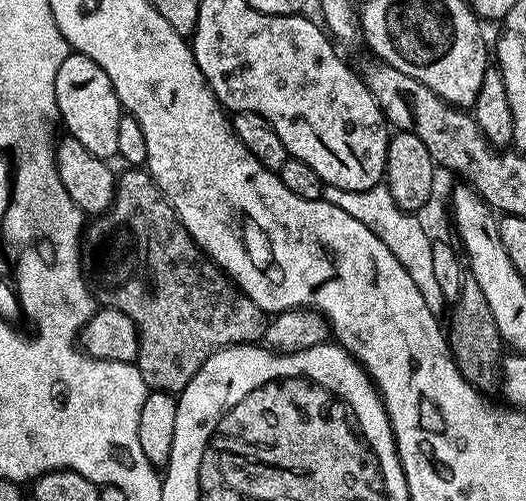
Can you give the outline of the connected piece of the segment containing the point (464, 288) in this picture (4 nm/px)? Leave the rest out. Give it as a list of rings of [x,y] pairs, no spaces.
[[[470,275],[464,276],[459,286],[457,304],[459,306],[451,313],[451,333],[449,329],[451,358],[460,375],[475,386],[476,390],[488,391],[494,385],[496,388],[501,381],[501,354],[505,346],[497,331],[497,323],[493,323],[493,311],[489,311],[489,303],[485,300],[477,279]]]

